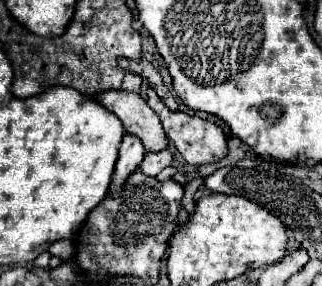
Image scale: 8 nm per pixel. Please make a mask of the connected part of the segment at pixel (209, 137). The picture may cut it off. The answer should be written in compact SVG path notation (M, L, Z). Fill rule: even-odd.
M147 88L147 104L159 114L161 118L161 126L169 138L169 142L179 150L179 154L187 160L187 164L193 164L193 166L201 166L201 164L215 164L219 160L223 160L227 156L227 138L223 134L223 130L209 122L209 120L203 120L199 116L191 116L191 114L185 114L185 112L171 112L161 100L159 96L155 94L153 88Z

